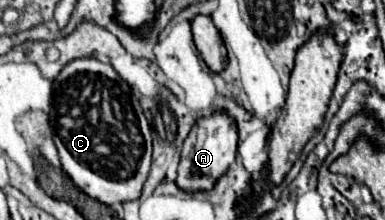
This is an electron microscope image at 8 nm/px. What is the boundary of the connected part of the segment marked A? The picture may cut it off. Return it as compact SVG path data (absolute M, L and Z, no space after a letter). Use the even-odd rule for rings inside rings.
M226 112L212 114L210 118L200 118L192 126L188 140L184 140L184 148L180 152L176 186L184 192L202 192L202 190L214 188L216 180L224 176L230 170L230 166L236 162L236 144L238 144L236 122Z

